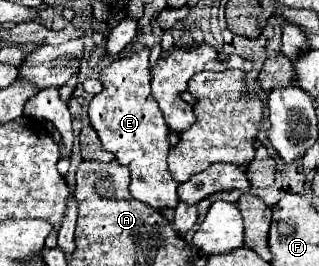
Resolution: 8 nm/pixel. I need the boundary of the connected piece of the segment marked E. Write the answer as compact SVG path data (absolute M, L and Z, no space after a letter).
M142 50L130 58L122 58L104 66L100 72L100 82L104 88L92 98L88 114L104 150L112 152L116 160L130 170L130 194L158 210L166 206L174 208L178 204L178 182L172 180L166 164L166 154L170 148L168 126L164 124L162 112L150 94L148 54L150 50Z

